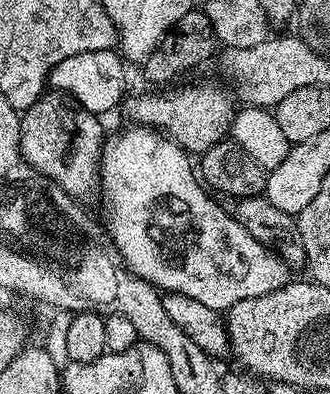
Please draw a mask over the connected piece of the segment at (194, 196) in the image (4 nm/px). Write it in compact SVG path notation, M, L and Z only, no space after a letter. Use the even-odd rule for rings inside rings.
M130 124L127 127L127 130L122 130L119 134L112 135L111 138L109 135L103 141L102 160L98 163L98 173L100 175L100 186L102 182L102 210L106 213L105 229L108 231L110 241L114 243L114 247L118 250L123 262L135 276L143 278L146 282L151 282L151 284L158 287L159 291L192 296L192 300L200 300L200 304L208 304L208 308L219 312L229 310L232 304L236 304L240 300L248 300L252 296L264 296L291 281L292 270L291 267L286 265L285 260L277 252L271 250L269 246L260 244L260 240L248 236L248 232L244 228L240 228L240 224L234 219L233 213L227 207L225 210L220 203L213 202L209 198L211 195L208 193L207 187L200 181L195 167L194 170L190 167L191 159L182 147L175 142L171 142L165 134L151 127L137 124Z

